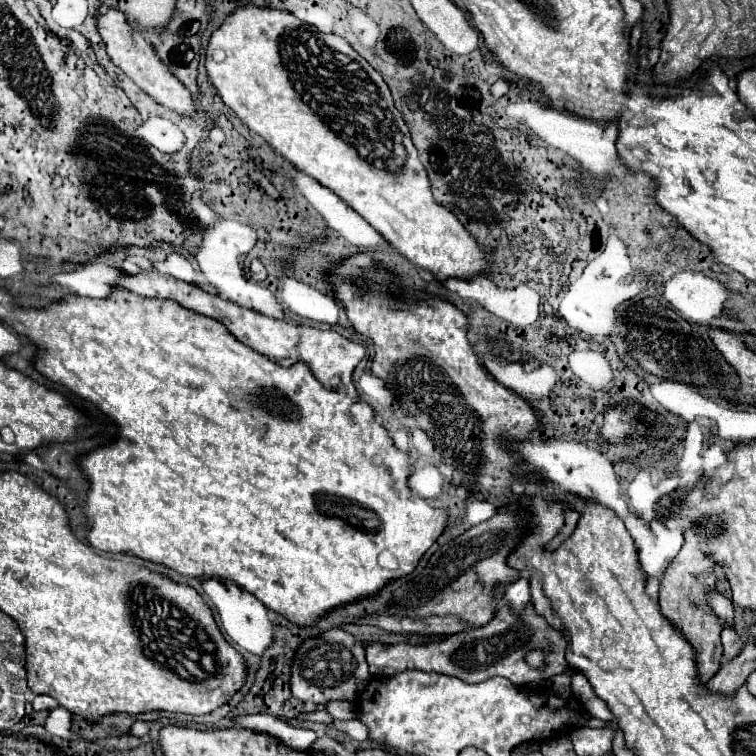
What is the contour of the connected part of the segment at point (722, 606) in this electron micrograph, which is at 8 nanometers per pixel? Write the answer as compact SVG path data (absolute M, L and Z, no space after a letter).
M710 592L708 603L716 614L720 614L726 620L726 624L734 626L734 606L732 606L731 600L719 592Z

